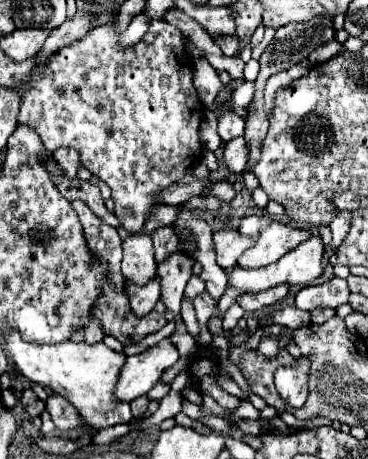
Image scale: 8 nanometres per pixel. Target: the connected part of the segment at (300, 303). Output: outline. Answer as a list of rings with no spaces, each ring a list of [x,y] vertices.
[[[333,277],[327,283],[321,285],[309,285],[303,287],[297,295],[295,295],[295,305],[303,311],[313,311],[313,309],[337,309],[339,305],[347,303],[351,291],[347,287],[345,279]]]

